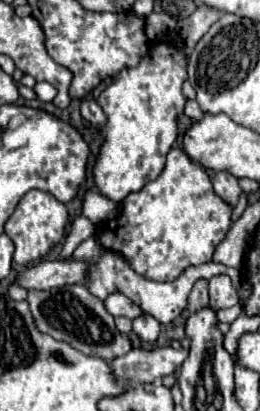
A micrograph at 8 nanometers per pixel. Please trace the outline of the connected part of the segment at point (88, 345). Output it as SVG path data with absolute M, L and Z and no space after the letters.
M70 284L64 288L52 288L44 292L28 292L28 306L36 322L36 328L42 334L48 334L60 342L66 342L88 356L112 360L132 350L130 338L116 330L114 318L104 308L104 302L92 296L88 288L84 288L82 284Z

